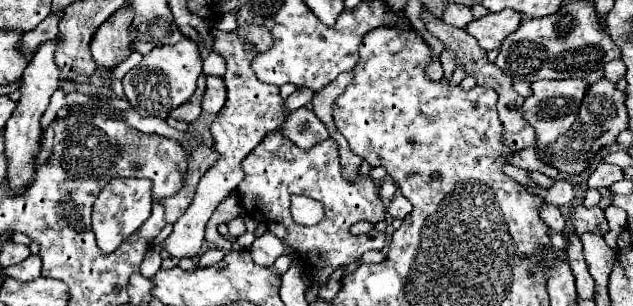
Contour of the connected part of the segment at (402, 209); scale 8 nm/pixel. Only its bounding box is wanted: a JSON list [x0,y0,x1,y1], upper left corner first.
[387,195,411,219]

